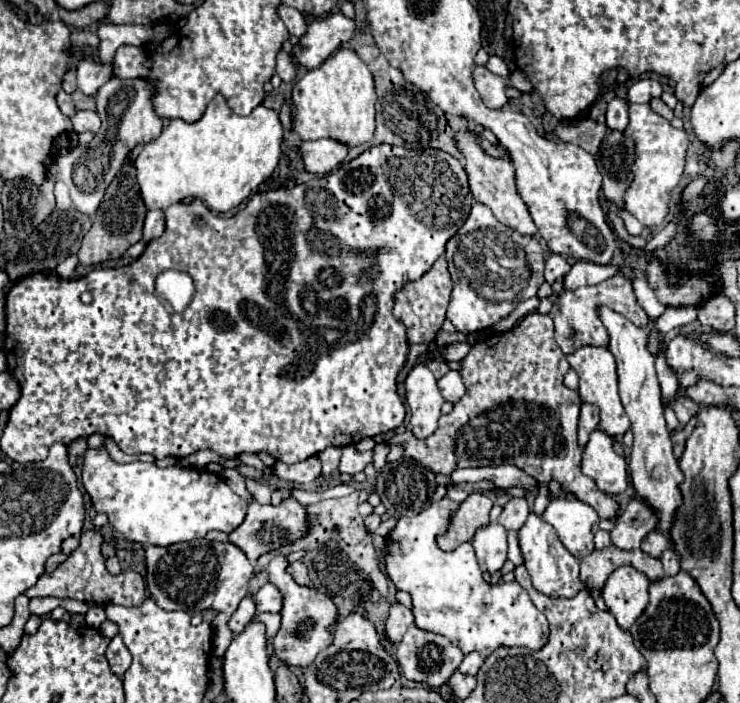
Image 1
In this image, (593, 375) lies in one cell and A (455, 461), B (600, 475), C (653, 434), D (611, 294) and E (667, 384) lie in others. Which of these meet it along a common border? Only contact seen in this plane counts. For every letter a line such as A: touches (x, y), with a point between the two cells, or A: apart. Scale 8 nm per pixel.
A: touches (568, 362)
B: touches (606, 433)
C: touches (618, 387)
D: touches (586, 345)
E: apart

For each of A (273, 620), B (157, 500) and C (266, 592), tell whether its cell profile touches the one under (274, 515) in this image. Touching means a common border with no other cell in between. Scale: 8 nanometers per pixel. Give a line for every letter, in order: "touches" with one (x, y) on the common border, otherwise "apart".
A: apart
B: touches (237, 495)
C: apart

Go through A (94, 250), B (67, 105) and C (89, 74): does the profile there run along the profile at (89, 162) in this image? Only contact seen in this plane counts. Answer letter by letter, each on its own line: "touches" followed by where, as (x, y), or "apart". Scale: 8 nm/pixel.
A: touches (107, 186)
B: apart
C: touches (103, 85)

